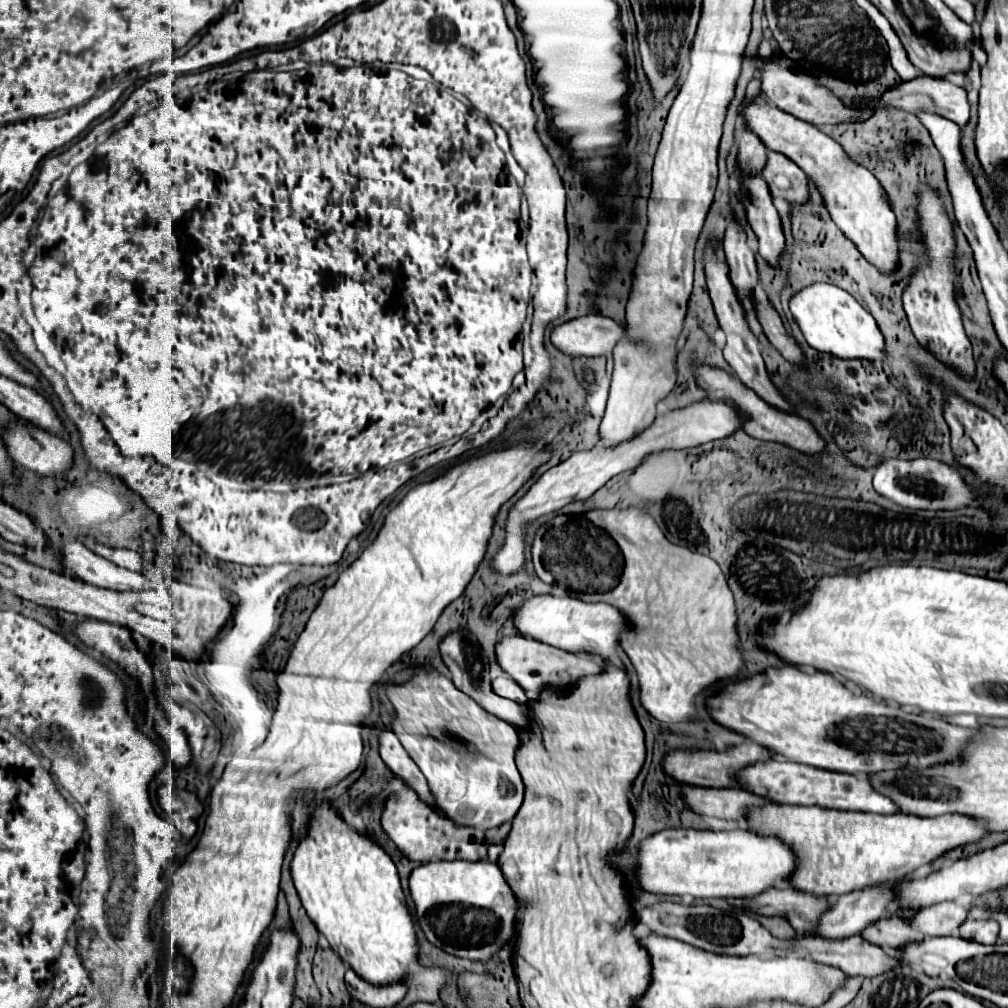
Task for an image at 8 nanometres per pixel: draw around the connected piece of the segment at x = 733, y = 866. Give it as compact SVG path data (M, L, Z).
M663 829L639 843L637 883L643 891L655 895L691 895L695 899L747 897L767 887L785 887L795 867L793 851L775 837L759 837L745 829Z

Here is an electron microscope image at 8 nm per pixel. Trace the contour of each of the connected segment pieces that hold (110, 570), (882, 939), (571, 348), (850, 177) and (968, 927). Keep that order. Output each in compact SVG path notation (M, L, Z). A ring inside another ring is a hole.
M79 541L63 543L61 555L63 569L85 583L113 591L139 591L145 587L145 577L141 573L117 567L115 563L89 551Z
M889 917L889 919L879 919L871 923L867 929L861 933L869 943L875 943L883 949L903 949L907 943L919 943L923 941L923 935L907 923L907 919L899 917Z
M585 315L561 323L551 331L551 343L565 355L599 357L611 355L617 341L623 337L623 327L601 315Z
M757 99L753 105L743 107L743 117L747 129L751 129L771 151L783 153L793 163L797 163L807 177L819 187L823 203L833 219L833 223L843 231L843 235L855 243L859 253L879 269L879 273L889 275L899 265L899 245L897 245L897 219L889 203L883 197L883 187L871 171L849 159L829 135L819 131L815 125L805 123L771 103Z
M967 919L961 927L961 937L983 945L993 945L999 933L999 923L995 919Z

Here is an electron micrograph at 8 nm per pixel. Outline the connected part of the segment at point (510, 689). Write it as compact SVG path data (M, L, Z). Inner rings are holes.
M501 675L501 677L493 679L493 691L499 693L501 697L505 697L505 699L511 699L511 701L519 703L519 705L527 703L525 691L509 675Z

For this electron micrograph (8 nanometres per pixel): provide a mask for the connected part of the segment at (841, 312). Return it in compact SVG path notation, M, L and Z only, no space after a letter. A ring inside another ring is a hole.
M815 283L799 291L791 299L791 313L795 315L807 343L821 353L831 353L839 359L865 359L869 363L885 357L883 335L875 319L855 301L855 297L835 285Z

